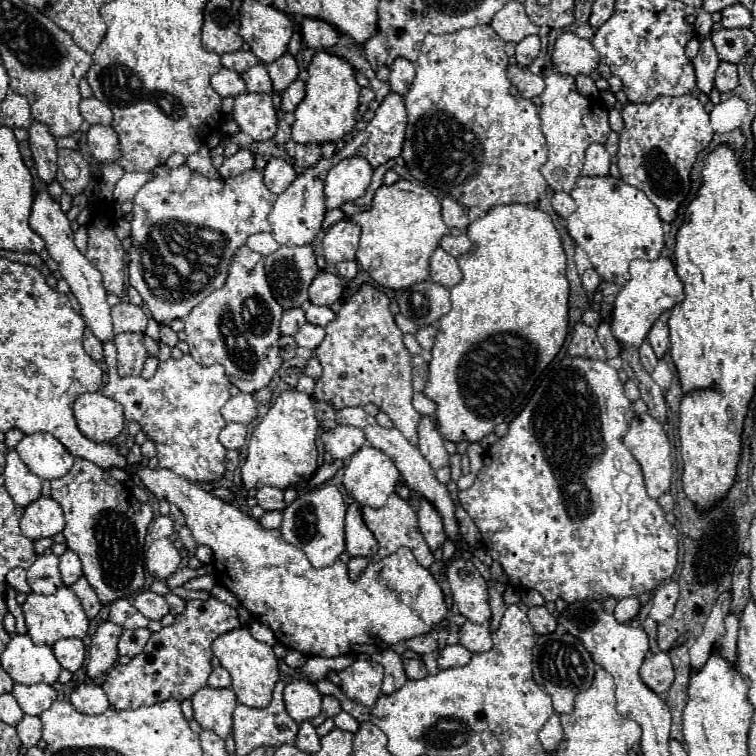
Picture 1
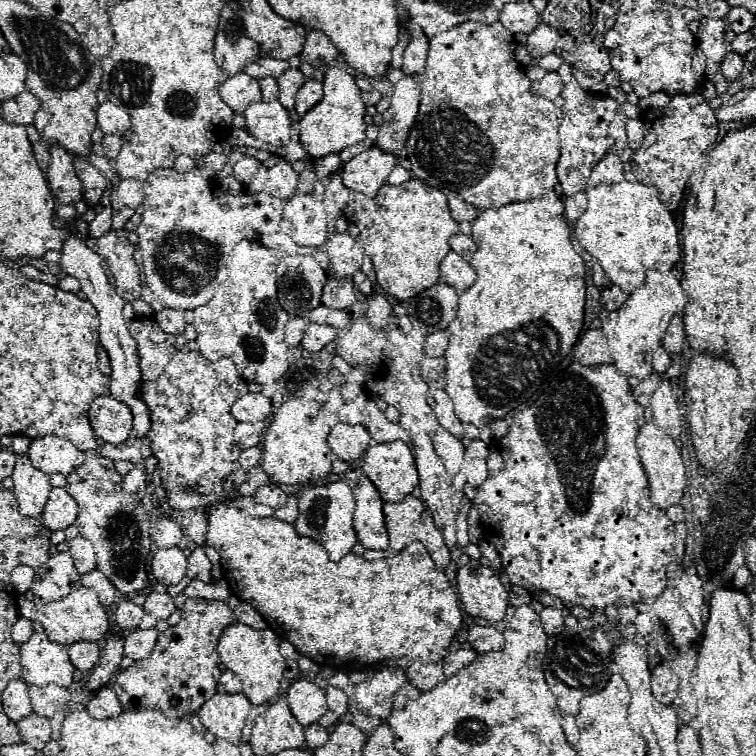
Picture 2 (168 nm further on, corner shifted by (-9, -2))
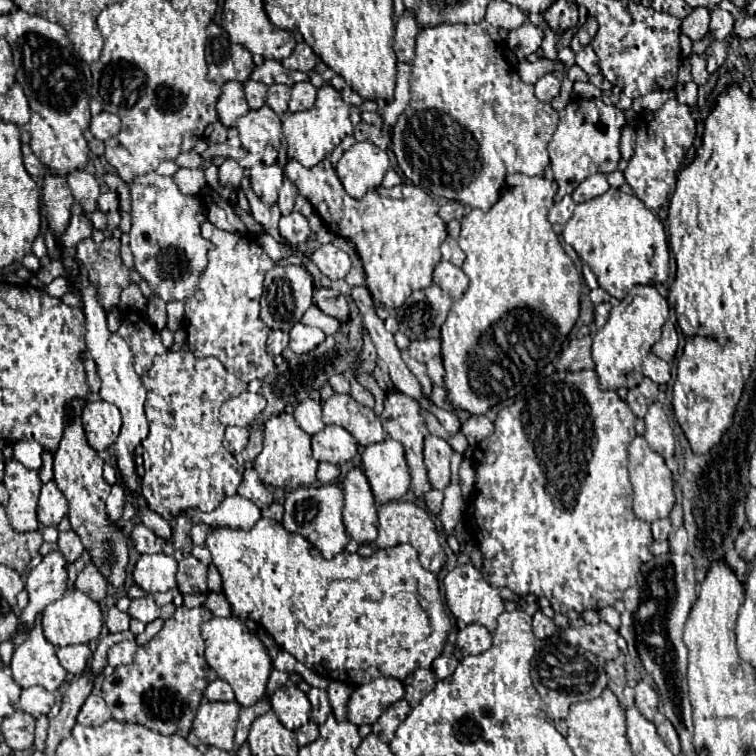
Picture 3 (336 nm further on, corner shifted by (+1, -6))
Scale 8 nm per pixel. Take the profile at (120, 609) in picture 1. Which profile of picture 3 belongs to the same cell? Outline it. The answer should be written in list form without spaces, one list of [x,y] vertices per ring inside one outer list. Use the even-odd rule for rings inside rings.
[[[110,607],[108,615],[106,615],[106,625],[110,629],[110,633],[118,633],[118,631],[126,631],[130,625],[130,615],[122,613],[118,607]]]

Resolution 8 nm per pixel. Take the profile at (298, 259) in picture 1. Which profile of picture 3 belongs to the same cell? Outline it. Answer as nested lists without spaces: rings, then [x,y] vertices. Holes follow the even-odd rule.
[[[274,265],[264,279],[264,295],[260,299],[260,317],[270,329],[290,331],[312,305],[312,275],[306,271],[304,265]]]

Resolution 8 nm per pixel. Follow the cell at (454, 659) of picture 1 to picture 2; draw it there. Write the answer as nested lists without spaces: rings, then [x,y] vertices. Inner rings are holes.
[[[460,648],[458,651],[450,652],[444,659],[444,669],[446,669],[446,677],[452,677],[454,673],[458,673],[462,667],[470,665],[474,661],[476,652],[472,649]]]

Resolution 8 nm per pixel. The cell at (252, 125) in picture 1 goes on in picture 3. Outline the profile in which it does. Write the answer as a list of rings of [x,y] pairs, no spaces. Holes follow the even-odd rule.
[[[268,105],[256,111],[250,109],[246,115],[238,117],[236,127],[246,151],[260,153],[266,165],[276,163],[280,141],[284,137],[278,113],[274,113]]]

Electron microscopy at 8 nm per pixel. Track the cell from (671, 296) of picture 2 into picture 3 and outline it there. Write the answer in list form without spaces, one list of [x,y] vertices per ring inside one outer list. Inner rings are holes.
[[[636,285],[630,295],[612,307],[608,323],[594,335],[592,359],[602,389],[632,389],[642,381],[642,363],[652,345],[660,339],[660,329],[670,313],[666,297],[658,293],[654,285]]]

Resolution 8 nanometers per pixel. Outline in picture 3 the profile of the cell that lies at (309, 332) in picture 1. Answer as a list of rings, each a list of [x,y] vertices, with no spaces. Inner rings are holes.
[[[296,323],[292,327],[292,331],[290,331],[290,345],[288,347],[296,355],[302,355],[302,353],[308,353],[314,347],[318,347],[324,339],[326,339],[326,335],[322,333],[322,329],[318,329],[318,327],[306,327],[302,323]]]

